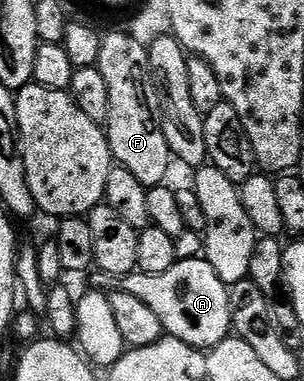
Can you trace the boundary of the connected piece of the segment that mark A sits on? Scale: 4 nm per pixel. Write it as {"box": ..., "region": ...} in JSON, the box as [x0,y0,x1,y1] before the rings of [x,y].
{"box":[120,256,231,350],"region":[[[202,256],[177,260],[174,266],[160,275],[146,275],[137,270],[121,277],[120,288],[151,308],[167,335],[186,342],[192,348],[210,350],[231,335],[229,287],[222,283],[214,268]]]}

